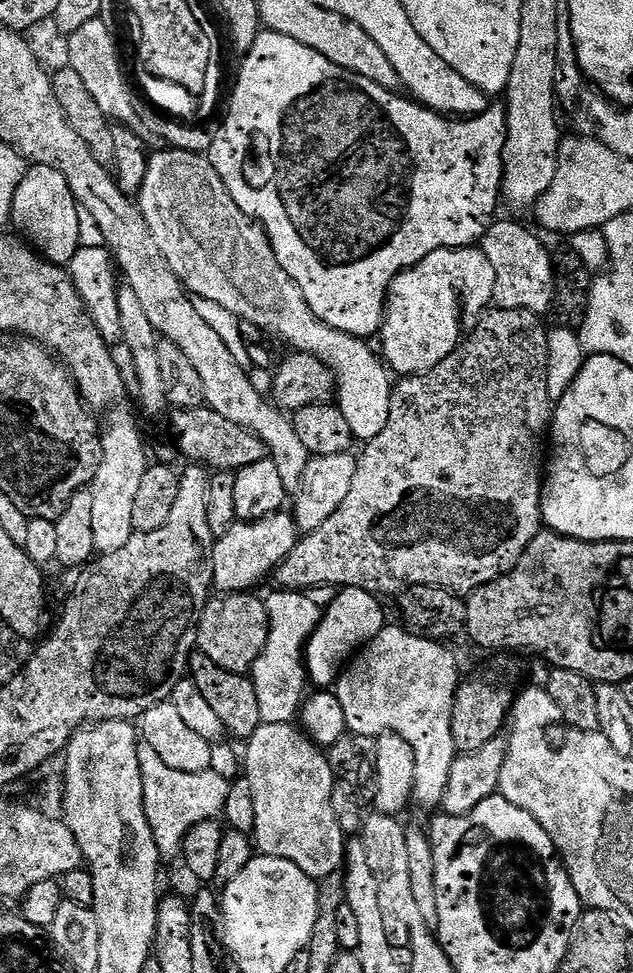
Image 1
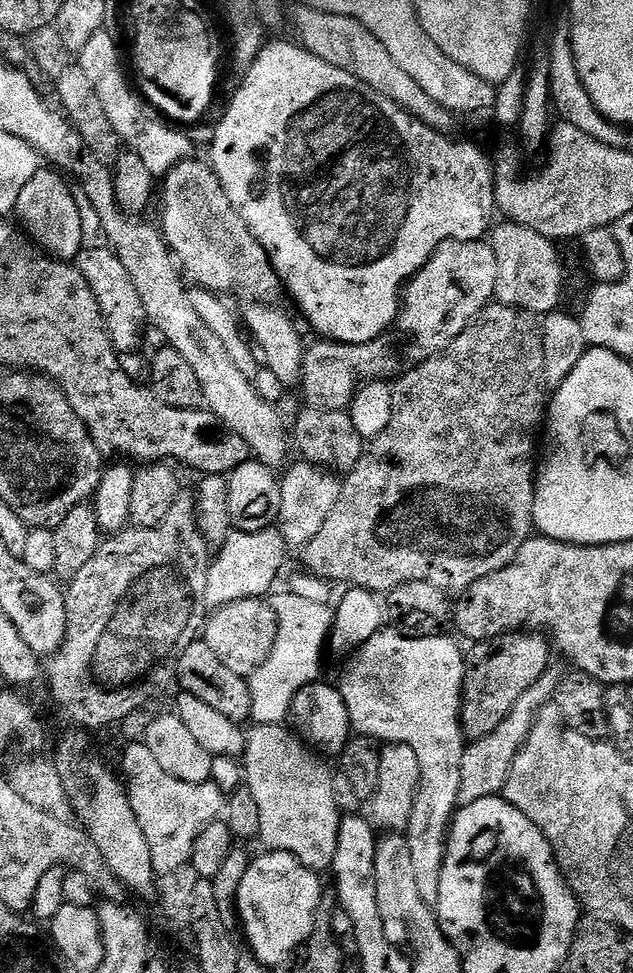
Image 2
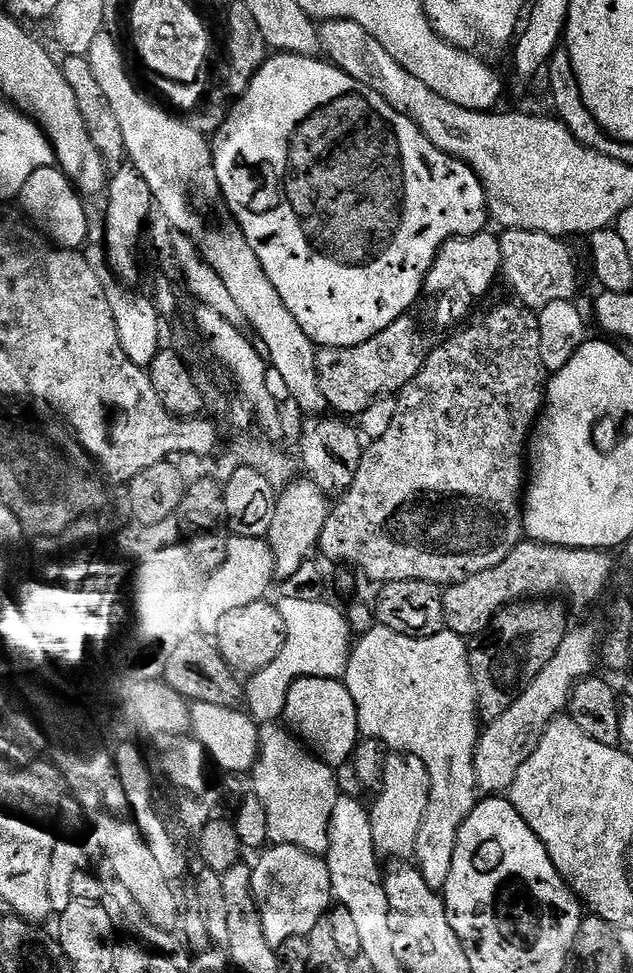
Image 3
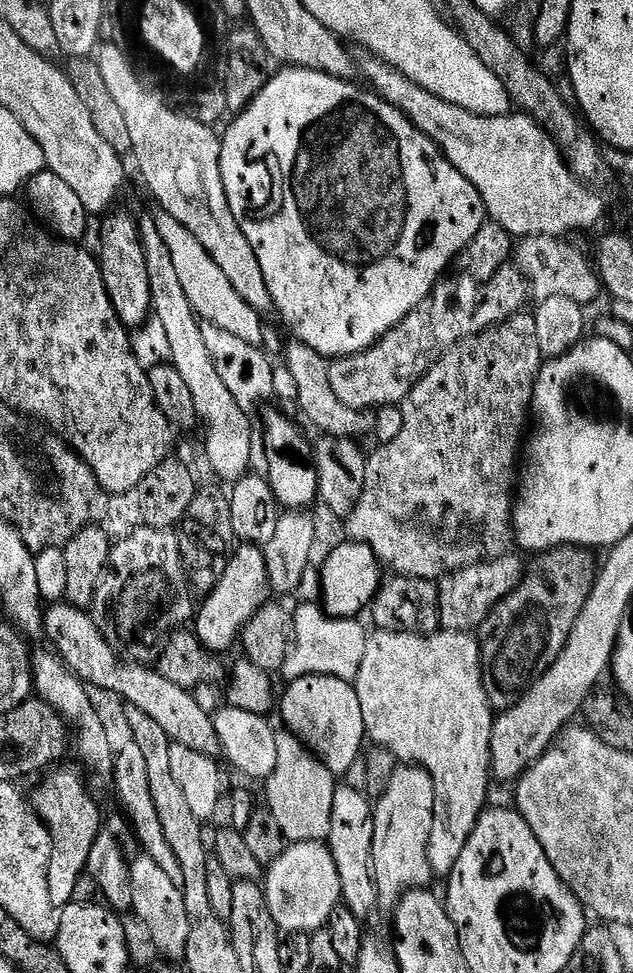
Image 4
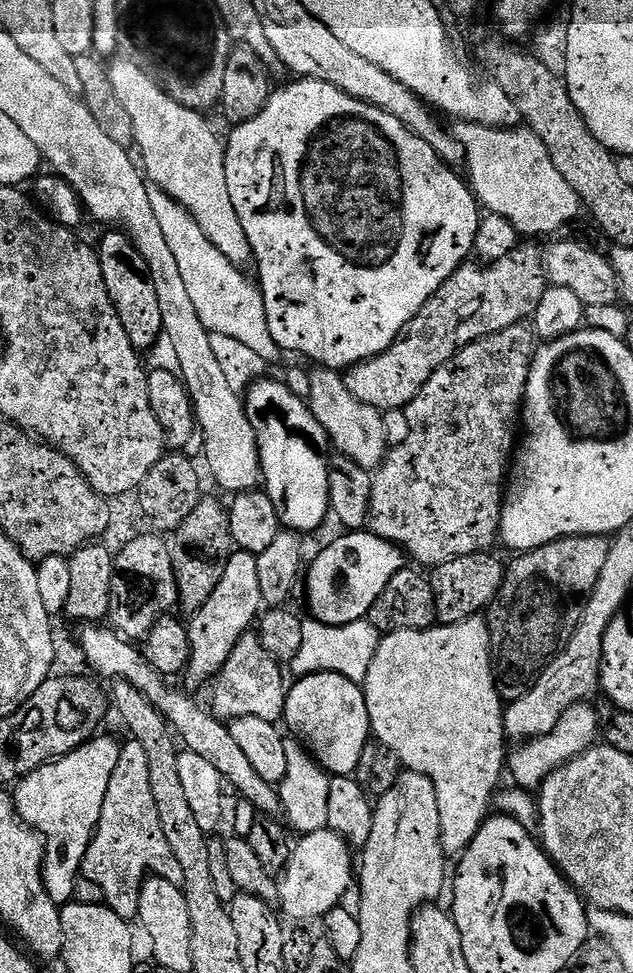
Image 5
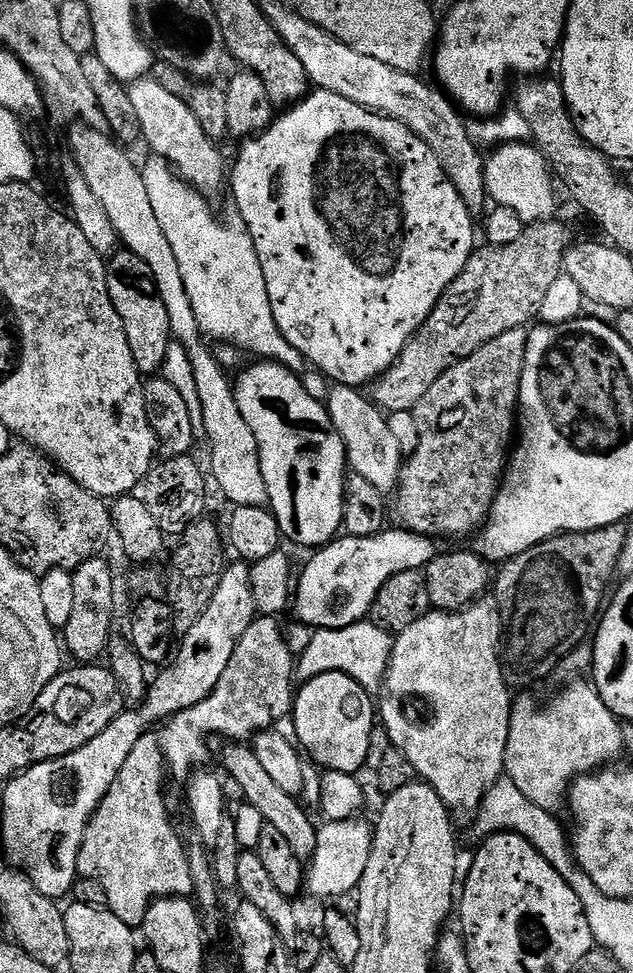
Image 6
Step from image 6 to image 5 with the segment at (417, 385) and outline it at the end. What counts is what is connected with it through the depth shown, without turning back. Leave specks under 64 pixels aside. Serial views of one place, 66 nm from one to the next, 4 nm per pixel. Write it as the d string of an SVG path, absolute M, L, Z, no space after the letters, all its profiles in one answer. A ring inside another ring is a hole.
M532 242L521 243L506 258L498 258L492 264L481 266L479 263L465 262L443 286L437 290L430 302L422 306L422 310L408 323L401 339L395 340L385 352L372 360L364 360L343 373L346 390L358 398L358 402L366 402L366 406L374 406L381 410L404 410L415 398L418 390L430 382L430 378L454 354L458 354L466 346L486 338L490 334L498 334L498 330L506 330L506 326L514 326L531 321L538 310L538 302L542 302L542 294L546 287L544 275L544 257L541 249L536 249Z

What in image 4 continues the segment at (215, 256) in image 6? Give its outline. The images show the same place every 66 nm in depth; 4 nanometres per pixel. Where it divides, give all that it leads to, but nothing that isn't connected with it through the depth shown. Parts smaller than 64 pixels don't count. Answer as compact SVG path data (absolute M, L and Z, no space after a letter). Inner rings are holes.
M160 214L155 217L155 222L158 234L162 234L162 242L166 242L166 247L170 249L170 259L173 260L178 279L182 282L182 290L186 290L186 298L190 298L190 306L194 306L196 315L201 321L213 323L214 326L221 327L222 330L242 338L245 342L263 345L264 324L260 321L263 320L261 313L255 312L250 302L246 302L242 294L234 290L230 278L222 274L218 262L210 258L202 242L198 242L198 238L194 238L194 234L190 234L190 230L186 230L186 226L178 222L178 218Z

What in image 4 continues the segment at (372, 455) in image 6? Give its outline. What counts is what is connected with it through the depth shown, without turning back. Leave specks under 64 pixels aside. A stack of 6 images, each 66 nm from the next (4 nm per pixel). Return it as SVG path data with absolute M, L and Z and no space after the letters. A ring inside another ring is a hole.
M299 342L289 343L288 353L282 358L287 365L295 383L298 385L298 396L295 403L304 411L304 416L316 428L321 428L321 433L329 436L350 436L361 438L360 436L371 437L374 432L374 416L371 411L359 412L338 398L334 394L333 387L330 386L329 361L318 350L310 350L310 346Z

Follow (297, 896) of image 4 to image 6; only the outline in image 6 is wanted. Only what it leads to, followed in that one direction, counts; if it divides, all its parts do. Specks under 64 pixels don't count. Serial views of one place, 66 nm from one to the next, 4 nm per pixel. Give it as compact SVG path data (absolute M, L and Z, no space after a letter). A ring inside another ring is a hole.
M364 818L354 820L330 820L321 823L316 829L316 845L306 868L306 892L312 896L344 896L347 892L355 893L360 887L360 879L366 870L366 862L370 862L372 849L373 825Z

